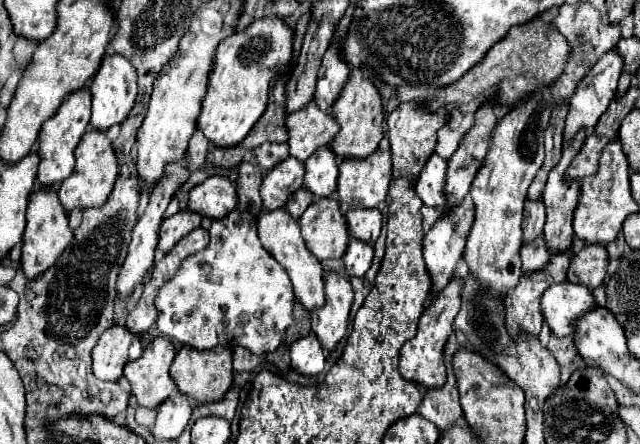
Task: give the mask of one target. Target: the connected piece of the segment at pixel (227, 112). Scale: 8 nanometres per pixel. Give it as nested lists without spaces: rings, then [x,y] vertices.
[[[255,19],[245,31],[233,33],[221,41],[215,51],[215,63],[209,73],[197,129],[201,129],[215,147],[235,147],[241,143],[265,113],[271,81],[277,73],[289,69],[291,55],[293,29],[281,19]]]

